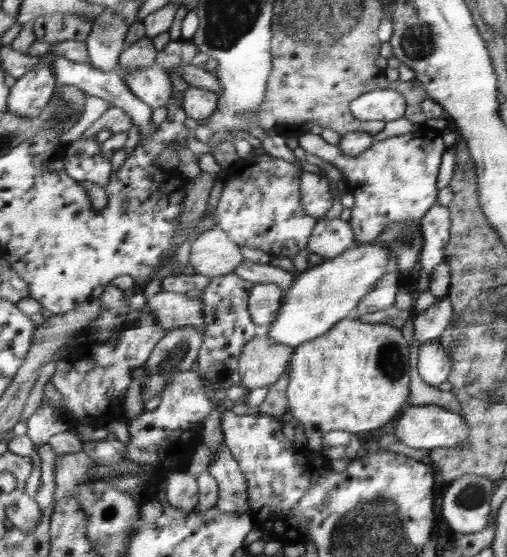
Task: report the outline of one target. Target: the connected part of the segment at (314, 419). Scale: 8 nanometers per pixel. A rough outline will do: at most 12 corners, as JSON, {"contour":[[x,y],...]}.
{"contour":[[349,316],[295,348],[288,417],[332,431],[388,425],[408,343]]}

